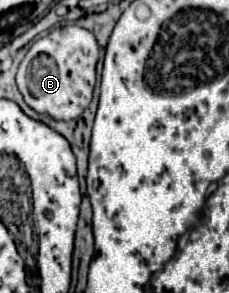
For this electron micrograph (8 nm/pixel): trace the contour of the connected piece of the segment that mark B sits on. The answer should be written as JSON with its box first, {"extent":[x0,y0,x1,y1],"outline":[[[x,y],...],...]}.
{"extent":[17,25,99,121],"outline":[[[79,25],[53,29],[49,35],[37,39],[27,51],[17,71],[17,87],[33,111],[49,113],[53,119],[63,121],[77,119],[91,101],[97,59],[99,45],[91,31]]]}

